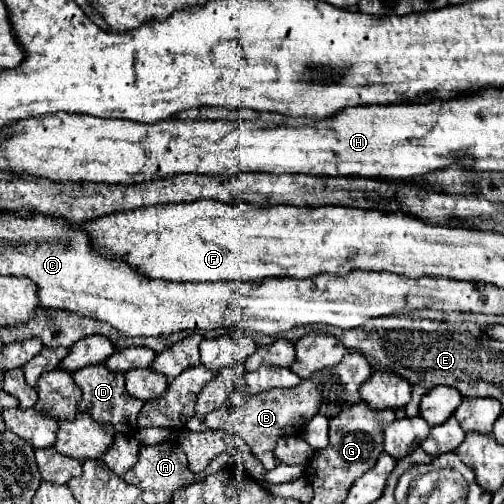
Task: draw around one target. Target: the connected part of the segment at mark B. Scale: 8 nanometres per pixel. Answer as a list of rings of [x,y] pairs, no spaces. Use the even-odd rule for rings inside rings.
[[[350,352],[334,368],[314,372],[308,380],[302,380],[296,388],[276,388],[252,396],[234,392],[228,398],[228,404],[224,404],[224,408],[218,408],[216,412],[210,412],[206,416],[196,414],[192,420],[188,420],[186,428],[192,432],[204,432],[210,428],[210,430],[224,430],[230,434],[238,434],[246,440],[246,444],[252,448],[252,452],[258,456],[264,468],[272,470],[278,464],[278,460],[274,458],[274,448],[282,436],[300,434],[306,422],[316,414],[332,418],[338,416],[342,408],[360,402],[358,388],[370,374],[372,366],[368,364],[368,360],[360,352]]]

